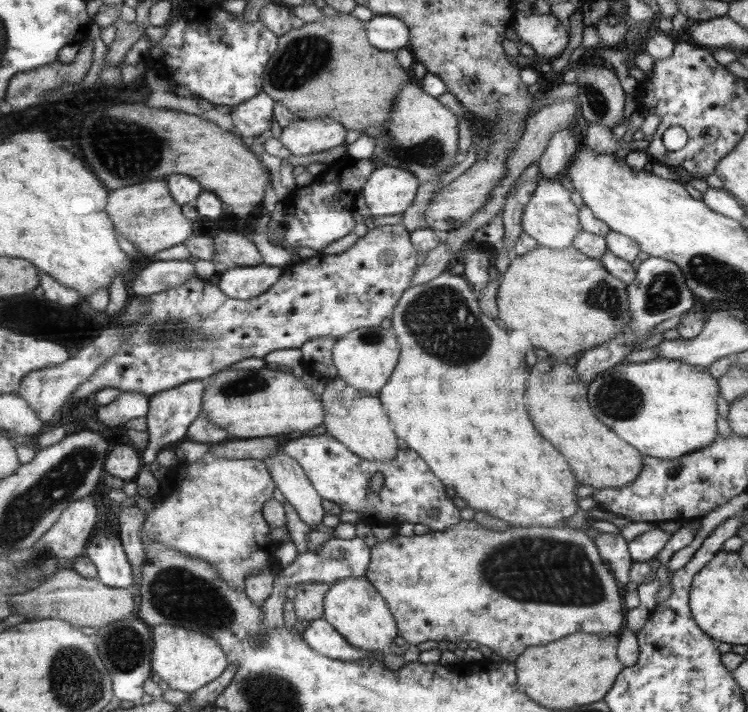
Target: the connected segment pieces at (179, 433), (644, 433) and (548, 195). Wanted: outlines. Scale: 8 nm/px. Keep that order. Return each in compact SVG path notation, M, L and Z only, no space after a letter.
M192 380L192 382L180 384L180 386L176 386L171 390L160 391L159 394L150 398L150 412L145 417L147 419L145 432L149 436L149 443L143 450L142 456L140 456L141 465L150 465L166 444L186 437L190 424L198 418L203 410L202 395L204 395L203 380Z
M656 359L644 363L620 363L612 369L606 370L588 384L588 404L592 413L600 422L610 426L622 440L625 440L630 446L636 447L640 454L652 456L654 458L672 460L673 458L683 457L685 454L694 452L695 449L703 449L705 446L714 444L716 437L718 437L718 430L716 430L716 418L718 418L718 386L719 382L714 378L709 370L700 366L692 366L690 363L684 363L675 359Z
M540 178L533 197L528 201L522 215L522 228L533 236L540 246L552 250L564 250L574 245L575 238L582 233L583 225L578 222L578 208L570 198L570 192L560 184L560 180Z

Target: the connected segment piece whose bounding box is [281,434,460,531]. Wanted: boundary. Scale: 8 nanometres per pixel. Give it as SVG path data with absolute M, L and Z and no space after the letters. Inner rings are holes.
M325 434L303 435L288 440L282 444L281 449L301 464L313 488L323 500L332 501L342 511L359 512L360 520L370 525L382 524L396 528L403 522L412 522L425 524L432 531L444 531L460 522L460 508L456 510L452 498L446 496L444 484L410 448L400 450L392 460L369 461L360 458L339 439ZM378 472L384 475L384 485L378 492L374 492L370 488L370 478Z

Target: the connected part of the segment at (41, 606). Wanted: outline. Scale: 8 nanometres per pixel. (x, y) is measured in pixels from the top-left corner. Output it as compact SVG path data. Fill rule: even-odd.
M58 569L36 588L9 596L12 610L27 621L43 618L64 619L72 626L100 629L114 621L124 620L136 612L138 599L134 591L108 586L98 578L84 578L74 569Z

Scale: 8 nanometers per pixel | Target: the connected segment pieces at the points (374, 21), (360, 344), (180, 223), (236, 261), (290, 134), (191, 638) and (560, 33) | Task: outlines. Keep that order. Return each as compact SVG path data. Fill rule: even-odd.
M374 15L366 25L372 46L380 50L396 52L398 48L410 44L410 27L402 19L391 15Z
M381 326L367 327L348 333L338 339L332 347L332 361L338 372L338 377L355 390L364 390L364 394L378 397L380 390L391 381L391 376L399 364L402 345L398 335L392 328Z
M164 179L148 180L136 186L124 186L120 190L114 190L112 198L108 198L108 214L112 214L116 230L147 257L160 250L185 244L193 235L192 222L183 213L181 204L175 201Z
M218 231L214 239L215 255L212 262L217 274L235 266L258 266L263 264L263 255L248 238L236 231Z
M296 117L288 126L282 127L279 141L292 155L307 156L340 146L346 132L343 123Z
M163 624L151 627L151 634L151 672L158 674L174 690L186 694L195 693L215 681L230 664L227 653L219 642L205 633L188 630L184 626Z
M515 10L513 27L515 28L516 34L518 34L518 38L522 40L522 43L530 46L535 54L542 57L545 61L561 56L570 40L570 24L564 25L554 15L538 14L534 10L526 14Z

